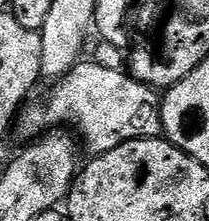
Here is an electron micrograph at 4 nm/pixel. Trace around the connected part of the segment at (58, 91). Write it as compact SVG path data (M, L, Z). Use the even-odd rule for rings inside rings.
M78 63L68 75L57 81L51 87L54 89L51 90L50 97L43 104L31 103L21 113L16 124L16 132L23 136L23 141L30 142L51 130L69 126L71 129L78 128L77 135L84 141L85 151L87 148L90 154L101 154L108 150L116 150L116 146L129 140L152 140L163 135L162 96L155 89L141 84L125 71L117 72L116 69L105 68L102 64L86 63Z

